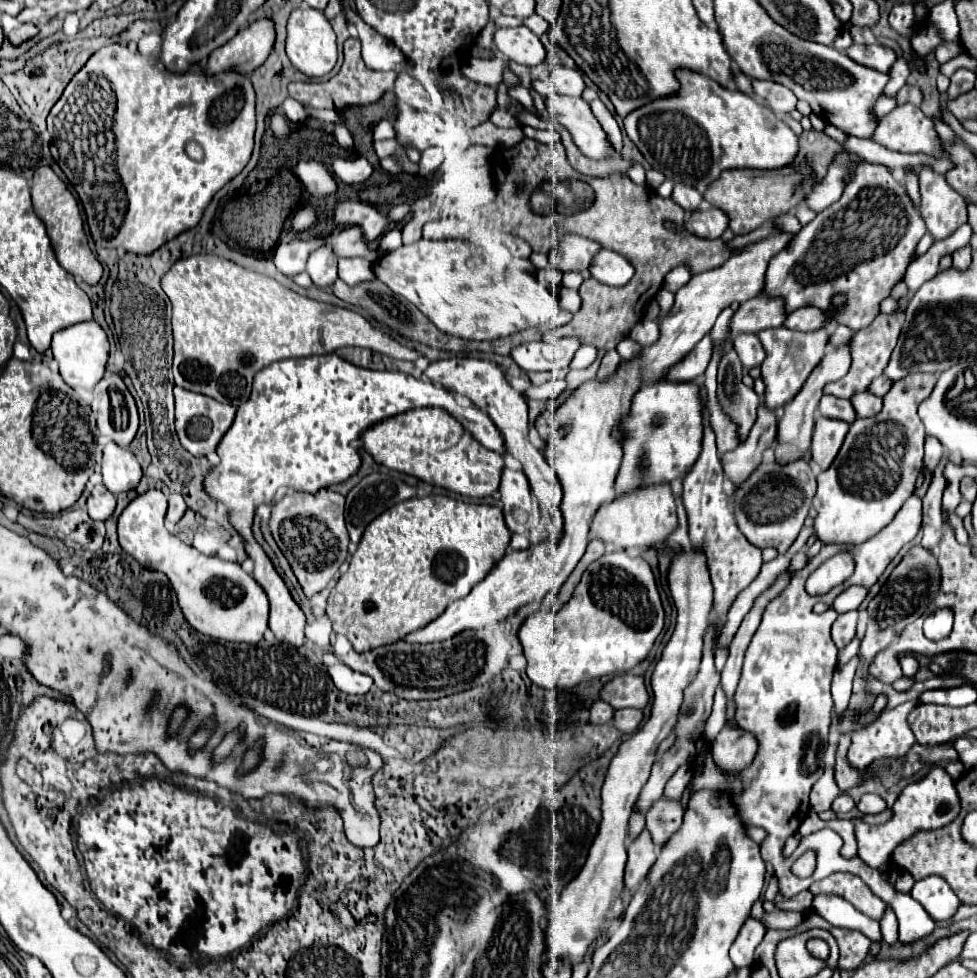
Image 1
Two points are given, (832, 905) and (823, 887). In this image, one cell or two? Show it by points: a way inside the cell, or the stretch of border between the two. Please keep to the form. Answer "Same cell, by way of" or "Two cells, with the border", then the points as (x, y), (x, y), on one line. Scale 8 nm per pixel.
Two cells, with the border (814, 896), (819, 894), (836, 894), (844, 898), (844, 901), (853, 904), (859, 912), (879, 921)

